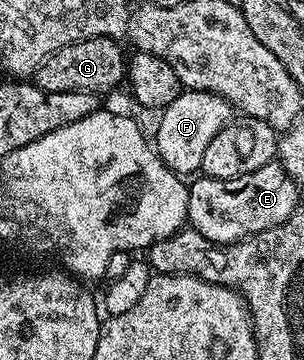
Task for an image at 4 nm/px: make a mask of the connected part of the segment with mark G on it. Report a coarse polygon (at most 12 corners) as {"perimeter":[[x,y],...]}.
{"perimeter":[[113,37],[60,47],[32,74],[49,93],[110,93],[128,61]]}

